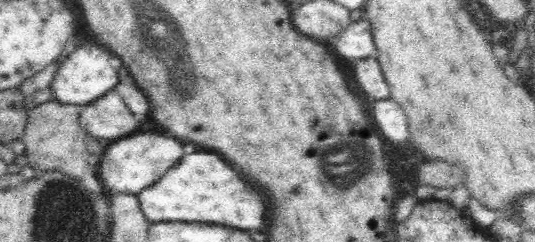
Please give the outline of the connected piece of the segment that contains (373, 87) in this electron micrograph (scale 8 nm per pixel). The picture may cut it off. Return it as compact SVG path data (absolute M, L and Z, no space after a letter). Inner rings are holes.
M377 58L359 59L354 66L354 78L358 82L358 90L366 92L374 100L388 98L388 85Z

